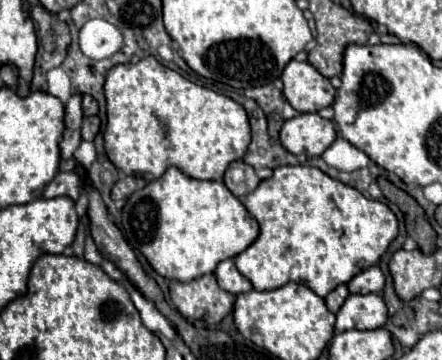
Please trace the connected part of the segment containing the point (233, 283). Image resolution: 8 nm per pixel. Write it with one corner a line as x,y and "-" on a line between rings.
222,260
218,266
216,266
216,280
218,280
218,286
230,294
242,294
242,292
250,292
252,290
252,284
236,270
234,266
234,260

